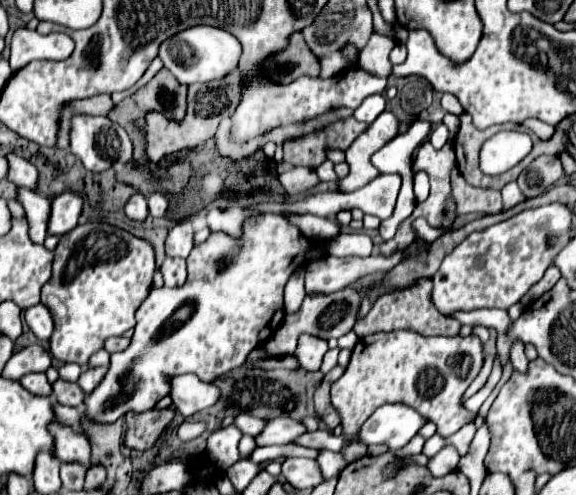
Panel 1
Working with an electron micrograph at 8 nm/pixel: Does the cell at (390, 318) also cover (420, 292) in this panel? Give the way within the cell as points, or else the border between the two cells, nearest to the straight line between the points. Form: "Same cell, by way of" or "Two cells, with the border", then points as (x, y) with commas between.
Same cell, by way of (404, 304)

